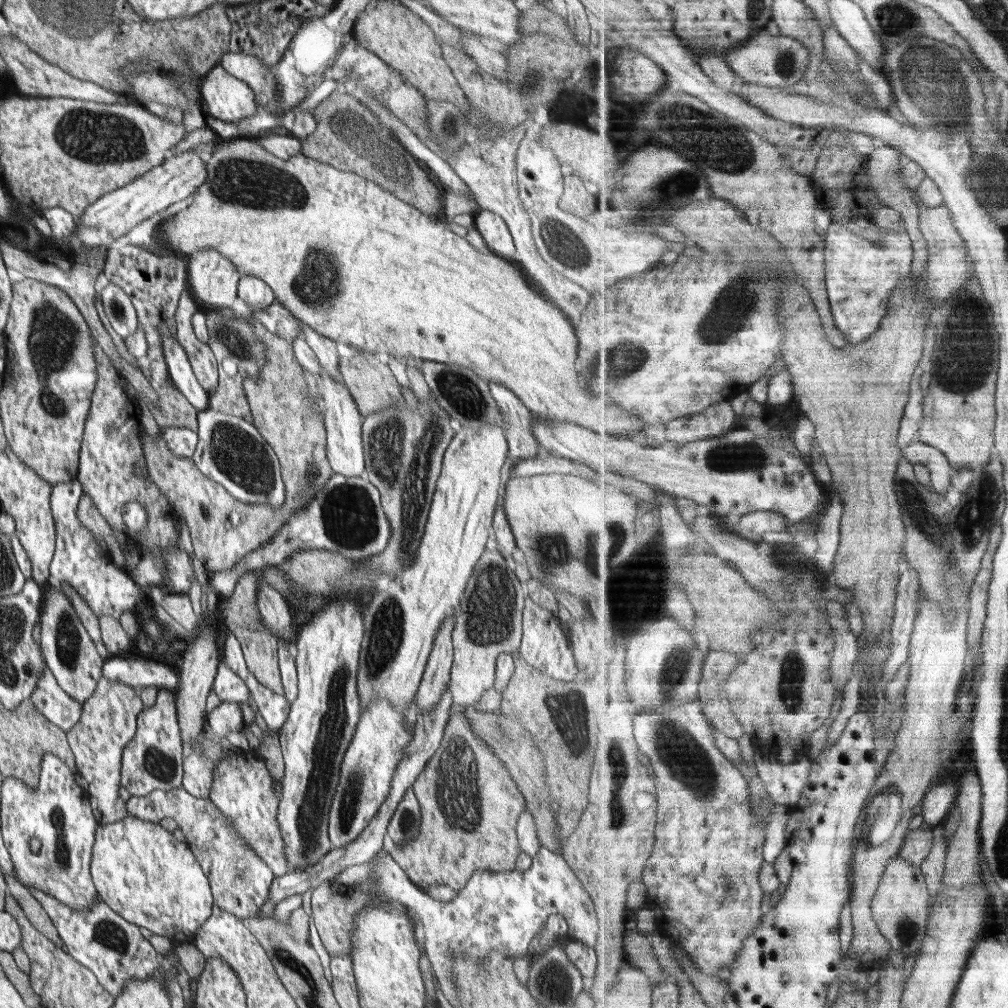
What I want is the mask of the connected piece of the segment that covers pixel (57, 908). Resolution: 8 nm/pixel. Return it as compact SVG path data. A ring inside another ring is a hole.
M29 888L29 891L49 914L63 945L68 947L68 953L90 969L96 975L98 982L112 996L120 996L126 980L130 978L146 980L154 976L161 957L151 943L142 936L138 926L120 917L99 896L92 907L76 911L40 889Z

